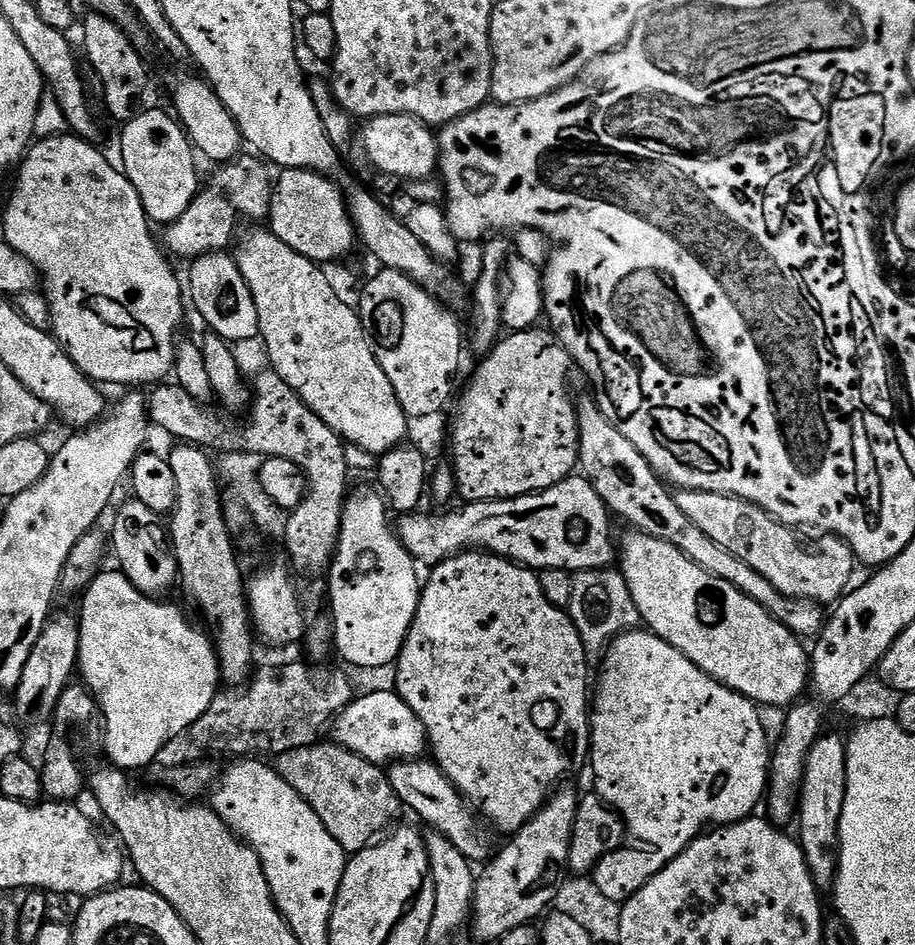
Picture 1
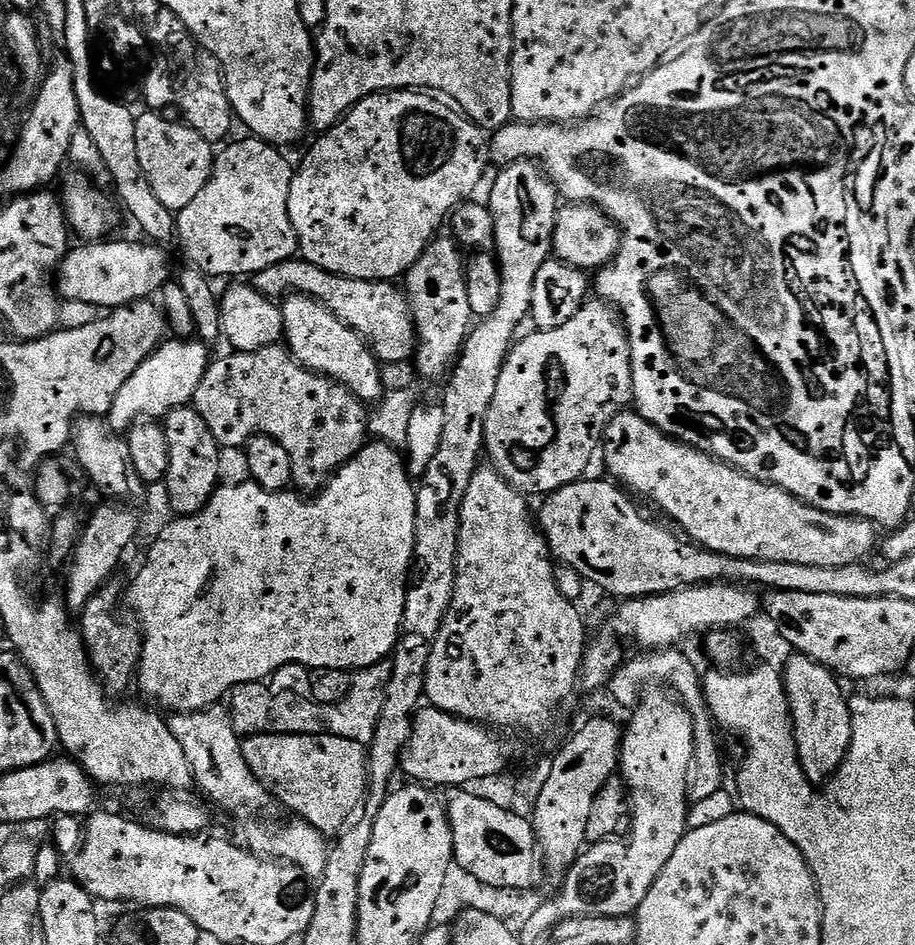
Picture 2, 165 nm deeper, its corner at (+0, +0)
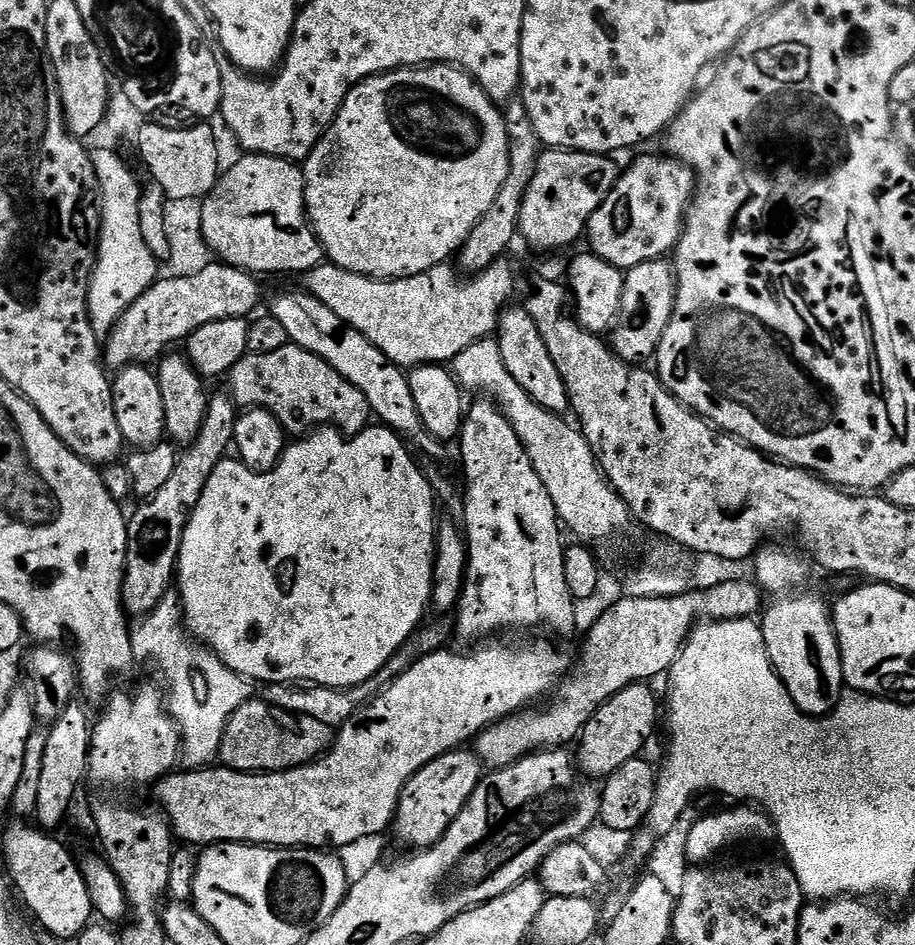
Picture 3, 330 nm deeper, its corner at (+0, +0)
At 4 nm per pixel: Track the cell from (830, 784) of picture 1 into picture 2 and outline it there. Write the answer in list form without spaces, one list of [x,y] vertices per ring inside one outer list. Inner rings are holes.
[[[793,654],[782,675],[800,765],[811,784],[823,785],[832,779],[850,750],[852,715],[848,709],[849,697],[840,689],[837,673],[809,656]]]

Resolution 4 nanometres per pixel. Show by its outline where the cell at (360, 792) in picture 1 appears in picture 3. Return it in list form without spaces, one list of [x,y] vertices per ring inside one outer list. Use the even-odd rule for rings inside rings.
[[[253,698],[238,706],[238,710],[234,710],[224,731],[218,760],[223,767],[233,768],[239,772],[285,772],[291,768],[301,768],[303,764],[311,764],[313,760],[319,760],[333,743],[333,725],[318,722],[318,718],[296,716],[292,712],[266,703],[262,698]]]

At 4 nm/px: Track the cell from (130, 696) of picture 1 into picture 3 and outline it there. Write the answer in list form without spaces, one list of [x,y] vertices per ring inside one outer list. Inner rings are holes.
[[[325,426],[315,429],[311,434],[305,435],[296,444],[297,452],[292,446],[285,447],[284,457],[280,459],[280,463],[272,469],[271,472],[252,472],[246,465],[241,464],[239,459],[226,458],[218,466],[214,466],[214,474],[210,474],[210,482],[206,482],[206,490],[202,494],[202,498],[198,502],[198,506],[192,512],[192,517],[188,519],[186,534],[182,538],[182,546],[180,547],[180,563],[178,565],[178,588],[180,584],[180,592],[178,591],[178,599],[180,607],[184,613],[184,627],[199,643],[208,647],[215,656],[222,661],[227,668],[234,670],[239,676],[245,676],[246,679],[259,682],[261,685],[270,684],[291,684],[299,685],[301,682],[307,682],[312,686],[322,688],[358,688],[360,684],[366,682],[372,676],[378,673],[390,662],[390,658],[394,655],[406,641],[417,635],[418,629],[425,623],[424,615],[430,612],[432,603],[432,567],[436,561],[436,550],[433,547],[434,540],[427,532],[428,524],[424,520],[428,520],[432,516],[432,512],[428,508],[420,509],[420,488],[422,489],[422,481],[424,479],[423,471],[420,469],[417,457],[412,457],[409,445],[405,443],[401,437],[397,436],[391,428],[387,426],[365,427],[364,431],[349,435],[347,438],[345,433],[341,432],[335,426]]]

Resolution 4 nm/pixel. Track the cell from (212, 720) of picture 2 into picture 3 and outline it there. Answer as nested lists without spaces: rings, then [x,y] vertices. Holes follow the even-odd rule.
[[[175,595],[165,596],[161,604],[151,612],[149,616],[143,617],[140,624],[131,629],[132,649],[137,661],[149,660],[156,664],[158,671],[164,675],[164,680],[168,683],[166,687],[166,707],[172,721],[180,730],[182,741],[182,760],[189,769],[209,767],[219,757],[222,738],[234,710],[242,706],[248,700],[253,699],[253,681],[239,676],[234,670],[230,670],[225,664],[214,655],[205,645],[197,642],[184,627],[184,613],[180,607],[180,601]]]

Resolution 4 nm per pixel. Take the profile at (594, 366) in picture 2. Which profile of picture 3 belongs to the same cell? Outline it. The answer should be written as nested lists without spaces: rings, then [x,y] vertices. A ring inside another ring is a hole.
[[[667,259],[642,262],[638,266],[627,269],[620,315],[616,317],[616,323],[610,333],[612,351],[624,363],[633,366],[640,366],[651,361],[655,357],[656,348],[662,342],[662,334],[670,322],[675,305],[676,273]]]

